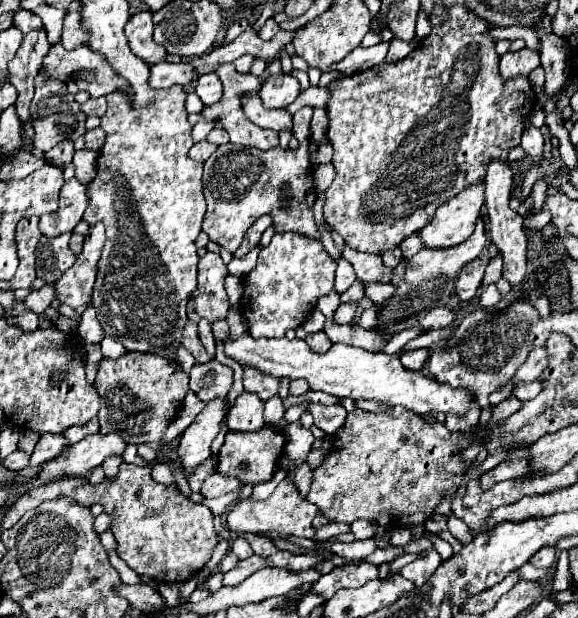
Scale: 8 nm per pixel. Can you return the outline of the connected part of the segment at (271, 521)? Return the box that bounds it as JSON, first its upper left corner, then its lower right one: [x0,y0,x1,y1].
[227,480,319,540]

